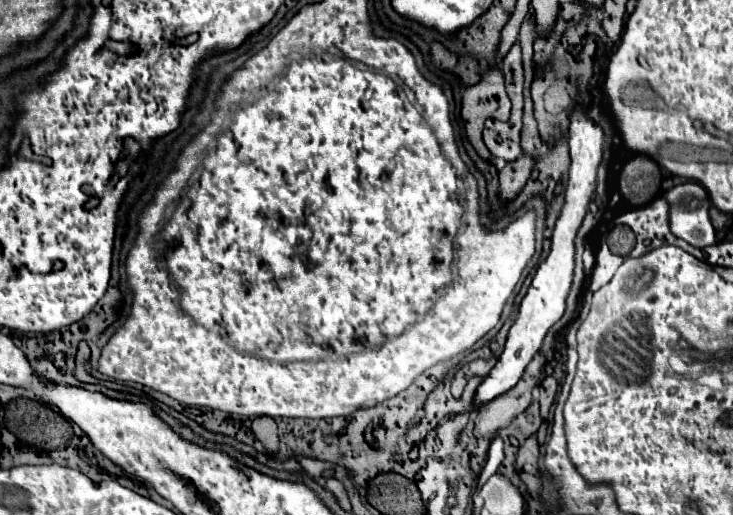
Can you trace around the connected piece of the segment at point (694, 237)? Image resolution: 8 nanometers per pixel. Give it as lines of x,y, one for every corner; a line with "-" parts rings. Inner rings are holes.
688,181
666,193
670,203
670,229
676,237
694,247
716,243
716,231
710,221
710,197
700,183

